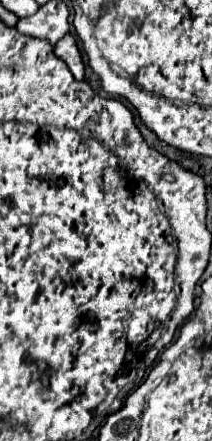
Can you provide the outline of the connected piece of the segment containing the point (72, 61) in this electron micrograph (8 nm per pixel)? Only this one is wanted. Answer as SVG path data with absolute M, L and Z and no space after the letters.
M66 34L62 40L58 40L54 44L54 54L58 54L58 58L62 58L68 64L68 68L76 80L84 78L84 62L82 62L80 50L78 50L72 34Z

